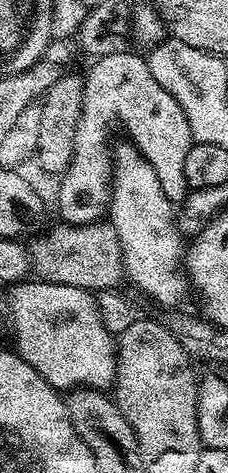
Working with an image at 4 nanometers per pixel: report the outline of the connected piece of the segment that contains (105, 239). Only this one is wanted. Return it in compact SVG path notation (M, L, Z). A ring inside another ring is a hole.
M98 221L95 223L85 223L83 226L73 224L57 223L53 232L46 235L45 239L37 240L33 247L30 246L30 264L34 272L42 282L75 285L76 288L85 290L114 290L119 287L119 283L124 282L125 274L122 265L122 251L119 245L118 234L114 227L107 221Z

